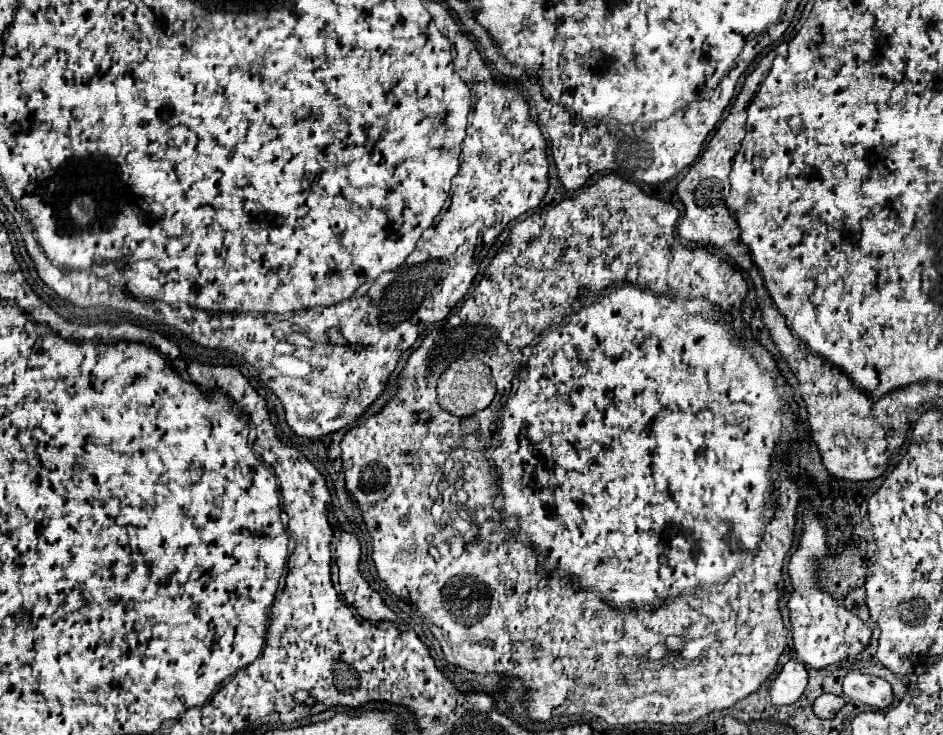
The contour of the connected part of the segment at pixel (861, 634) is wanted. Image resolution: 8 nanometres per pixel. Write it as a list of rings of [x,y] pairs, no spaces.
[[[805,502],[804,533],[800,539],[798,551],[790,559],[790,579],[794,585],[794,593],[788,601],[790,609],[790,623],[792,623],[792,637],[794,637],[794,649],[798,653],[798,661],[802,661],[808,667],[824,669],[828,665],[840,663],[842,659],[856,657],[870,641],[870,627],[864,625],[854,613],[844,609],[838,601],[834,601],[828,593],[822,593],[816,589],[814,581],[814,569],[816,559],[826,555],[826,528],[818,515],[812,510],[811,504]]]

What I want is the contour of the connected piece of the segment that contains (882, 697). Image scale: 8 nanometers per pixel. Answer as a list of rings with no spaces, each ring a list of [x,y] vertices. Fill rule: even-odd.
[[[848,673],[844,677],[844,695],[852,701],[864,703],[874,709],[884,709],[892,703],[890,685],[880,677],[862,673]]]

